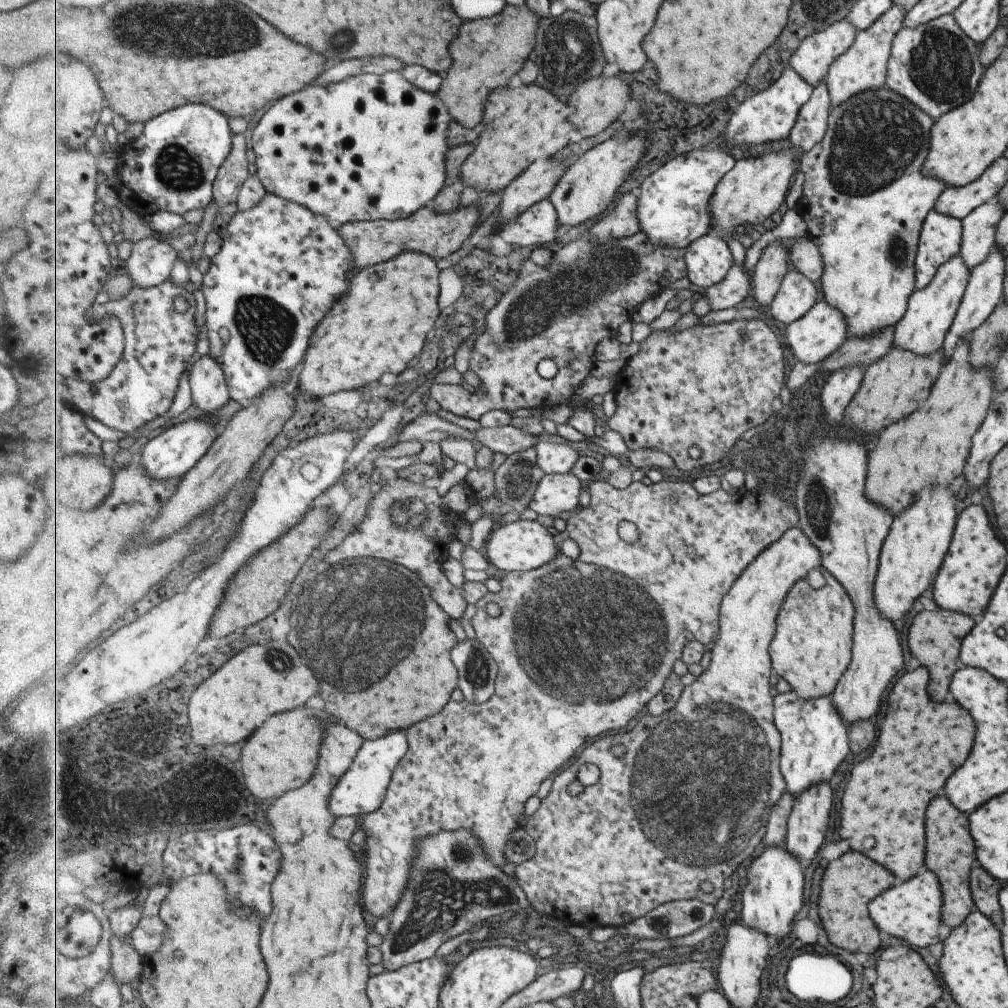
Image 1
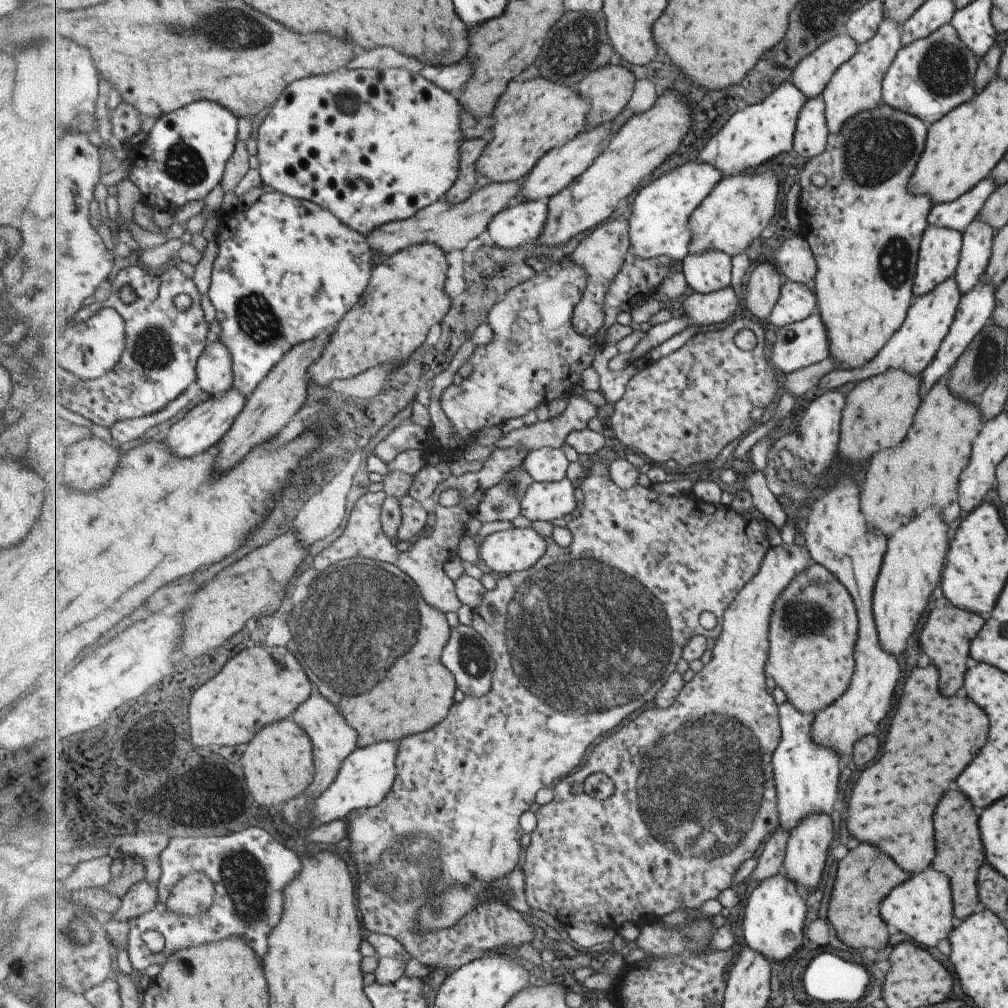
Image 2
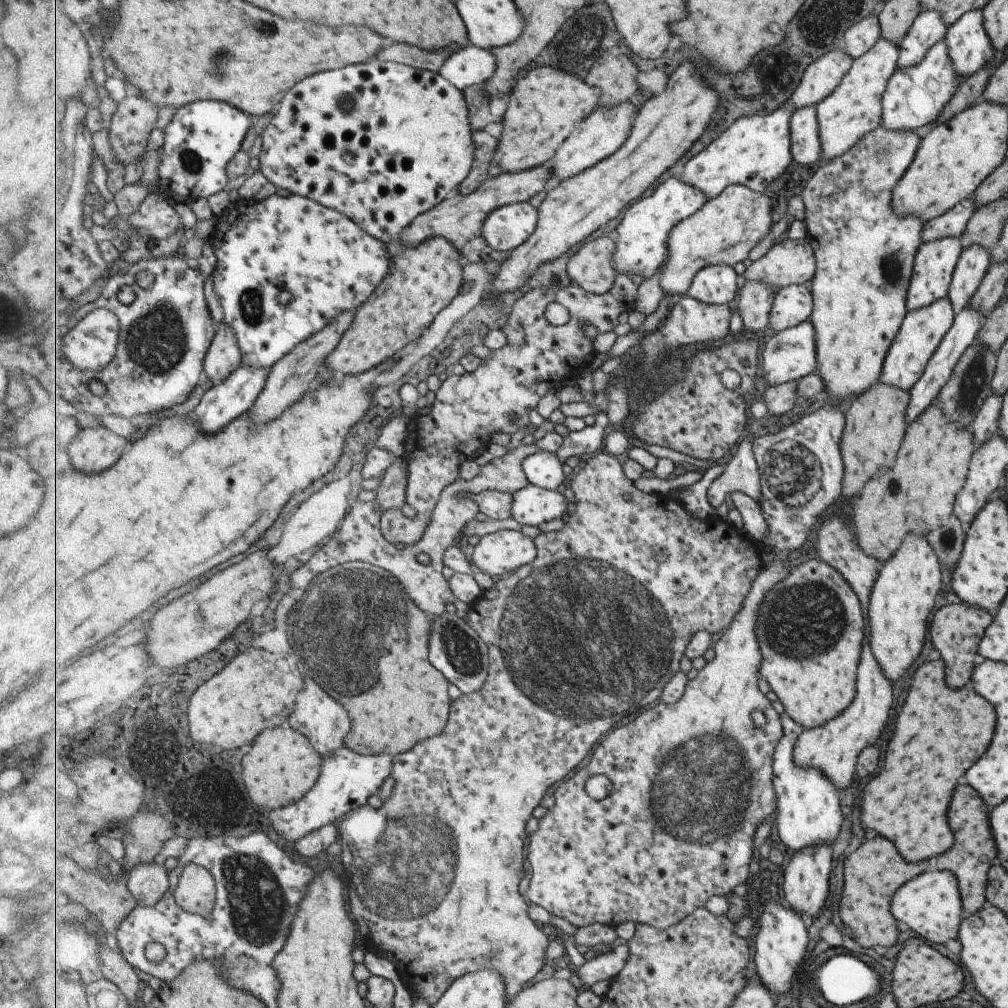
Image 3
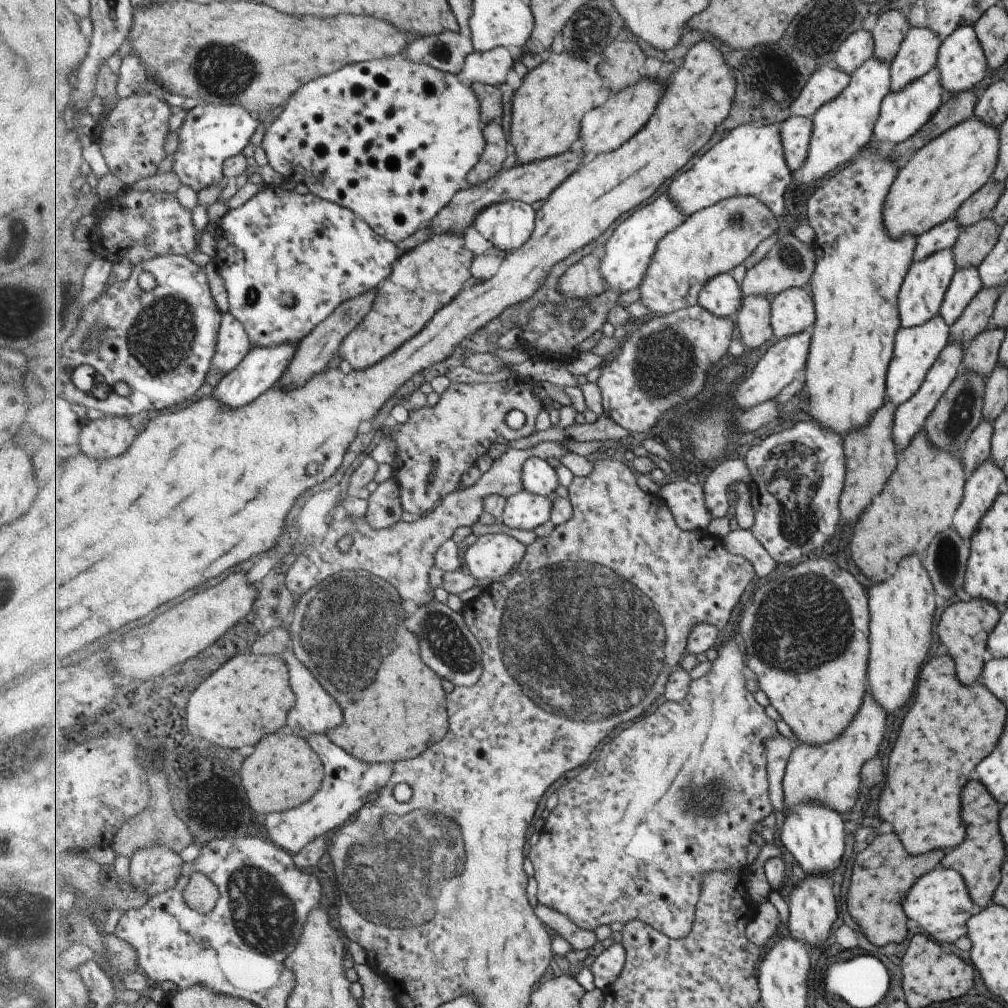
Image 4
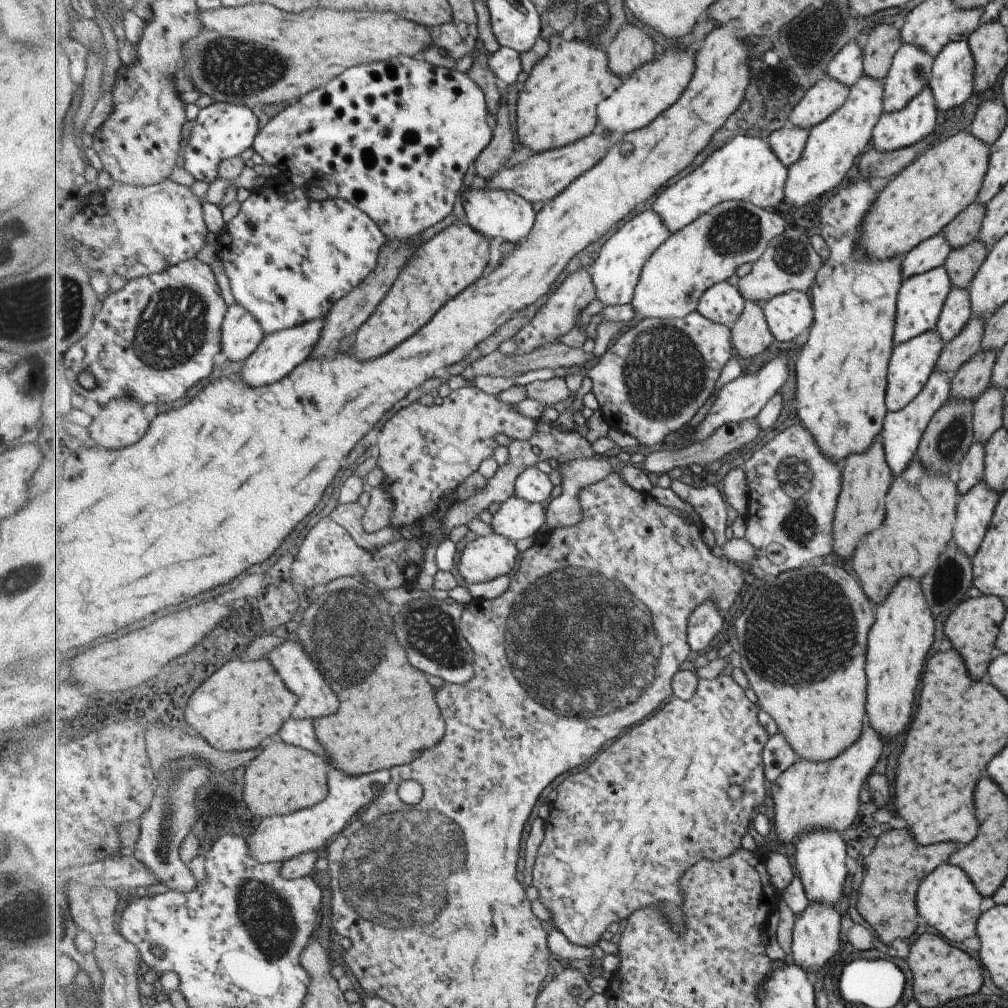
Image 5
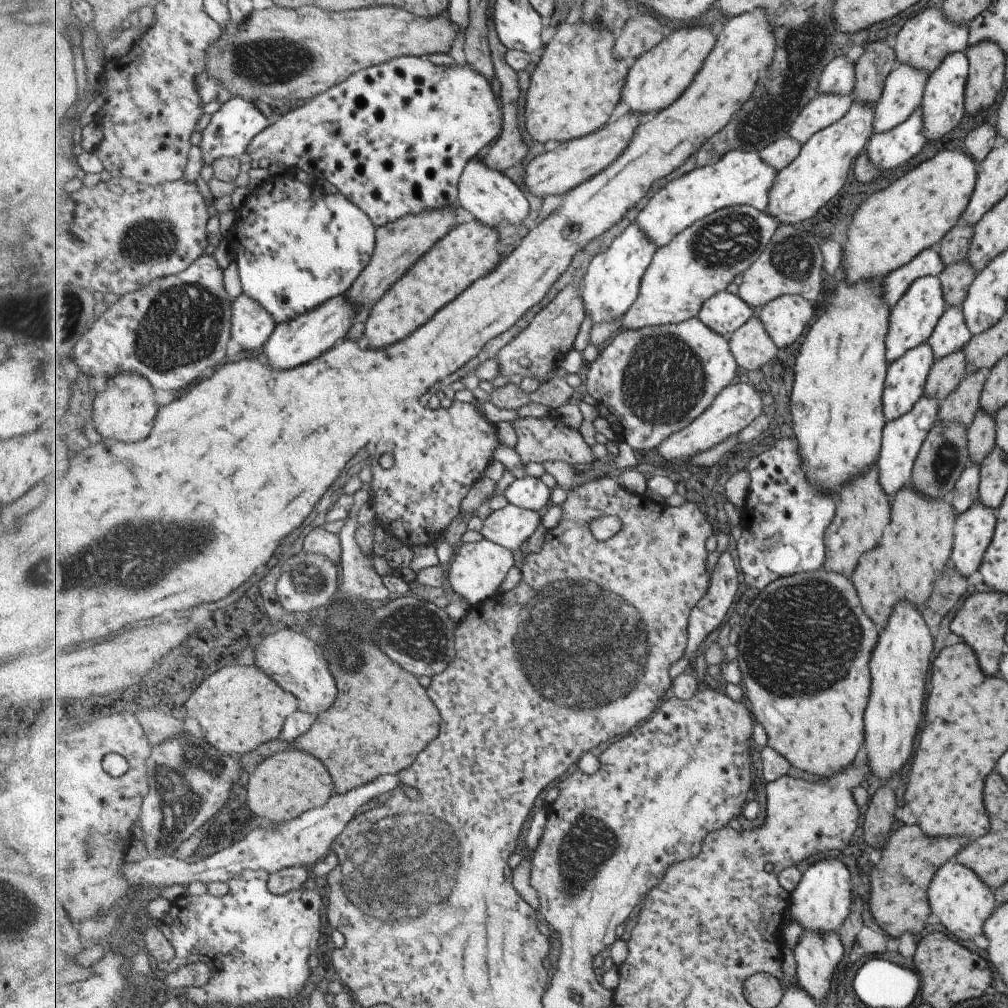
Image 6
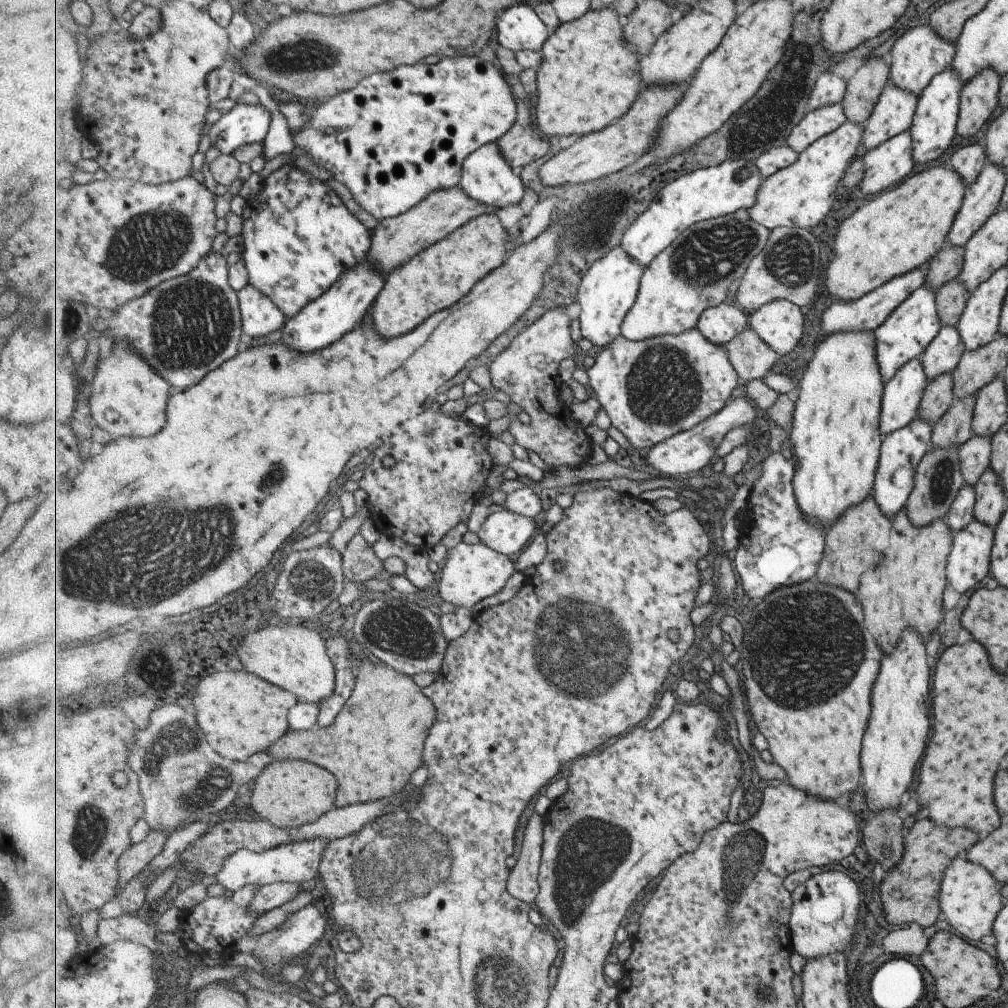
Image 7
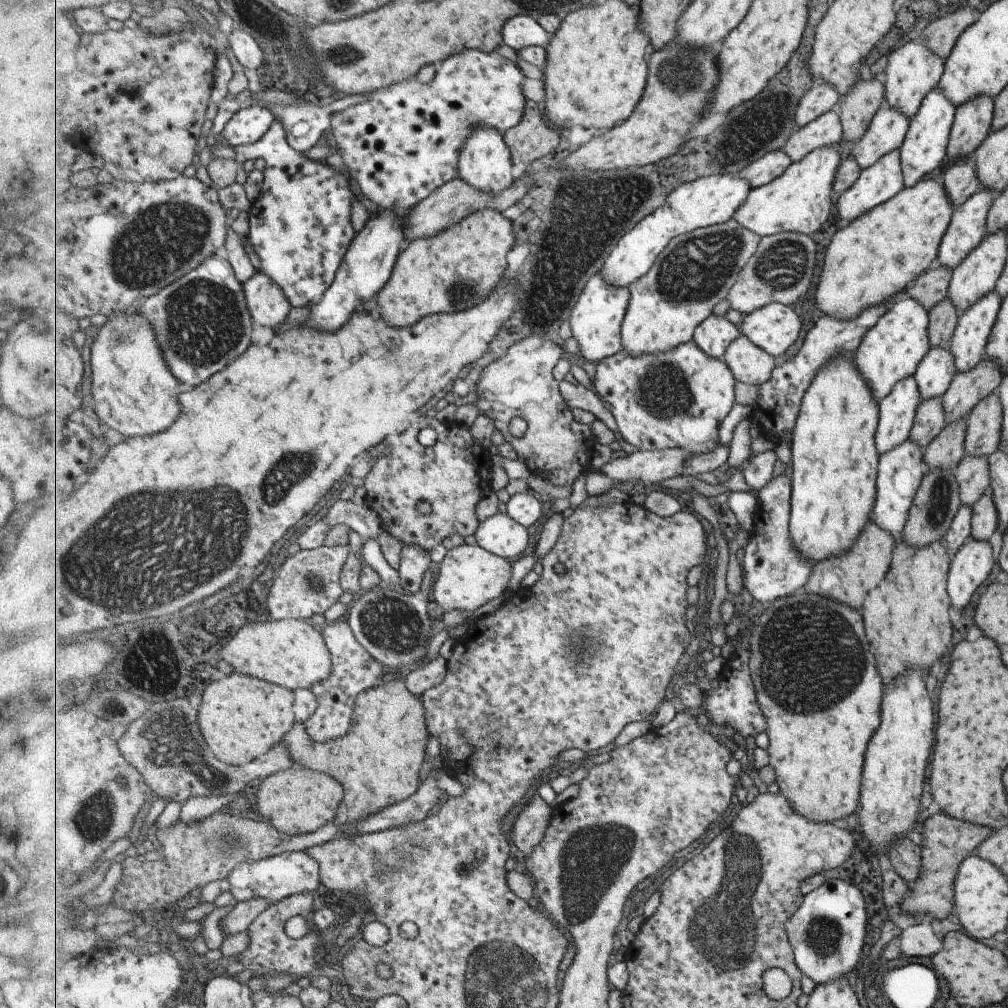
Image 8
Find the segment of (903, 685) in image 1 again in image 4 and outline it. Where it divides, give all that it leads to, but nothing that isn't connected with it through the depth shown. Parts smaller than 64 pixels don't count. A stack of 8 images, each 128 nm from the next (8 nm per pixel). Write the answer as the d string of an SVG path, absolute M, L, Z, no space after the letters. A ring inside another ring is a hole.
M949 654L925 662L916 678L913 704L901 722L895 752L891 750L889 754L887 786L883 788L879 800L879 818L893 824L892 833L909 856L919 856L931 850L949 851L961 844L965 838L965 828L959 818L961 788L977 762L981 762L995 748L1005 722L1005 706L989 694L987 688L981 688L981 684L977 684L979 681L975 681L973 686L963 686L957 682Z

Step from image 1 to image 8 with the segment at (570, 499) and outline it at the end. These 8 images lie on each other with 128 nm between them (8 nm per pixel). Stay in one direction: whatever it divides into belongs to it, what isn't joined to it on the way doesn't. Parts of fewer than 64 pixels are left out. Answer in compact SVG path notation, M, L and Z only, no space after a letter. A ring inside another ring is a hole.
M508 513L491 516L480 524L474 535L484 550L502 558L515 558L529 546L529 530Z

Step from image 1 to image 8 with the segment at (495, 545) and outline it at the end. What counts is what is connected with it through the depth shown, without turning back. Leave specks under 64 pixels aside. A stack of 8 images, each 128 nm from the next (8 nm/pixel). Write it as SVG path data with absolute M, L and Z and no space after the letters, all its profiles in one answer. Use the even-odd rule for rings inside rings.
M467 544L452 548L440 564L439 579L434 582L431 599L438 603L444 612L465 610L475 612L487 602L503 596L513 580L513 568L509 560L484 550L480 545Z

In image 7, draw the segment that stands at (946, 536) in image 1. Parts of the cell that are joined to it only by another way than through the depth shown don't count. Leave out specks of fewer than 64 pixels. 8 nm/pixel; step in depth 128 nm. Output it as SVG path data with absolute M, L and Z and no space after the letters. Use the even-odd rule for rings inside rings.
M905 629L897 640L897 646L891 656L883 656L881 668L877 674L877 688L873 688L873 716L869 716L869 732L865 732L865 752L861 752L861 768L865 768L865 780L861 780L861 790L865 804L871 812L879 813L883 809L897 808L901 794L907 792L913 782L913 772L917 760L923 756L927 730L929 730L929 670L925 646L916 632Z

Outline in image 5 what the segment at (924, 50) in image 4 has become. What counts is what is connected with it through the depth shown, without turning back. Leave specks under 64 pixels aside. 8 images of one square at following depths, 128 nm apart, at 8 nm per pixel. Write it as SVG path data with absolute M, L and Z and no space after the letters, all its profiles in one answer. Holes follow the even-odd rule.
M903 43L895 51L887 74L881 80L883 113L900 111L926 87L933 59L916 45Z

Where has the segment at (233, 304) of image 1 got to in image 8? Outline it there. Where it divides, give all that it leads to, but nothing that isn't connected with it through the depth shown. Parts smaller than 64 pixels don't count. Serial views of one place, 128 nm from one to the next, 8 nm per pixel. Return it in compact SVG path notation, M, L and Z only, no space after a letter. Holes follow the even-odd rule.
M276 120L268 135L255 144L234 146L235 162L261 158L266 163L261 196L248 211L250 223L248 239L260 259L261 271L269 276L288 296L293 308L317 303L324 298L325 292L332 288L337 272L344 264L345 256L358 235L352 224L353 190L347 174L337 172L325 162L311 160L305 154L295 151L287 142L286 131L281 120Z

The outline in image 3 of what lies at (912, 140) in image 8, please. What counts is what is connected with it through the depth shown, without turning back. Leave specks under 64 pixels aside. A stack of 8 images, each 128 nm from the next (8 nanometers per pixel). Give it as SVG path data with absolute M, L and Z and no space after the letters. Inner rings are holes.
M981 9L962 14L946 28L944 38L949 62L961 77L975 74L992 60L994 49L982 27Z

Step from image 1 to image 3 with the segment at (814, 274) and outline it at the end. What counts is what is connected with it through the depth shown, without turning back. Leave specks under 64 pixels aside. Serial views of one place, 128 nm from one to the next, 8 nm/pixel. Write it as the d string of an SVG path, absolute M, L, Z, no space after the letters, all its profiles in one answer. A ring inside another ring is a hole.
M807 238L787 239L770 248L747 268L746 281L764 282L775 290L790 285L810 285L813 280L813 248Z

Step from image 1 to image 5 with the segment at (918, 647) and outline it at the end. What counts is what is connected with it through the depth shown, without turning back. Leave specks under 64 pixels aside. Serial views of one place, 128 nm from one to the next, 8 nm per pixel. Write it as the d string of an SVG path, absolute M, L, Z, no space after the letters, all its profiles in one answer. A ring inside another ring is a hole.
M993 595L975 596L963 599L944 621L943 633L950 640L953 650L957 651L963 659L965 668L971 676L971 680L979 680L986 674L988 664L991 662L991 650L993 650L999 625L1004 617L1001 599Z

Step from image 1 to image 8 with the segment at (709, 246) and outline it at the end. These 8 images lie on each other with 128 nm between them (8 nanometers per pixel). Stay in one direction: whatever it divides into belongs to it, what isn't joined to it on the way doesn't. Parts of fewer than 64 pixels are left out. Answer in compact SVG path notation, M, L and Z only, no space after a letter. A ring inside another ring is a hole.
M709 316L705 323L696 329L693 341L709 354L719 359L724 359L732 343L742 336L740 326L733 324L724 316Z

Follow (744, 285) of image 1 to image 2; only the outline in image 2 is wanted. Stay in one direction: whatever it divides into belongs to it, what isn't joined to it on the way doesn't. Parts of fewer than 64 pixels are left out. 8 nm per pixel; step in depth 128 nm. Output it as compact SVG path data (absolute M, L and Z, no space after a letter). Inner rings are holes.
M733 286L720 291L699 294L693 293L681 304L685 316L689 316L689 325L709 326L723 324L739 310L739 298Z

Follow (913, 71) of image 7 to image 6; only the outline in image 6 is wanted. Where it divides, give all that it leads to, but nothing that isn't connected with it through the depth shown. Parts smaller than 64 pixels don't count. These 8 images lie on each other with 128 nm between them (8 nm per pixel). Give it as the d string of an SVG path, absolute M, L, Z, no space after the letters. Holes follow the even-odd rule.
M927 8L904 22L895 37L894 56L896 62L930 74L949 53L963 53L966 50L967 37L966 25L951 24L945 20L940 10Z

